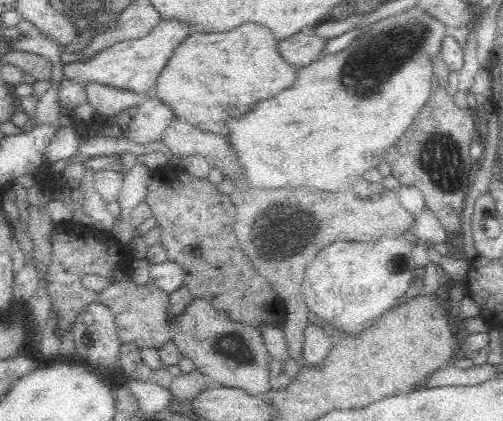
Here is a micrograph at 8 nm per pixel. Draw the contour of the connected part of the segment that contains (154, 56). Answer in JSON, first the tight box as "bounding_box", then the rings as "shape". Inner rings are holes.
{"bounding_box":[57,19,193,93],"shape":[[[161,19],[149,35],[142,39],[123,41],[115,43],[106,49],[103,49],[95,56],[91,56],[89,61],[83,63],[75,62],[57,67],[57,75],[63,79],[71,80],[85,86],[85,83],[98,83],[99,85],[108,85],[134,91],[137,93],[150,93],[169,63],[173,51],[177,49],[193,33],[191,25],[177,21],[176,19]]]}

